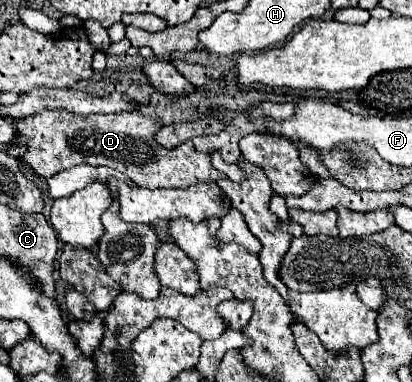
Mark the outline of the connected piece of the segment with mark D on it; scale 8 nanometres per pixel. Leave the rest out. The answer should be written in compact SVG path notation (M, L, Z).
M65 109L45 111L17 121L17 145L27 145L23 161L35 169L37 175L49 179L55 173L75 165L103 165L125 173L131 181L161 185L161 187L191 187L197 181L225 179L211 163L209 153L195 151L187 141L175 149L165 149L155 141L159 125L141 111L121 111L113 115L75 115Z

